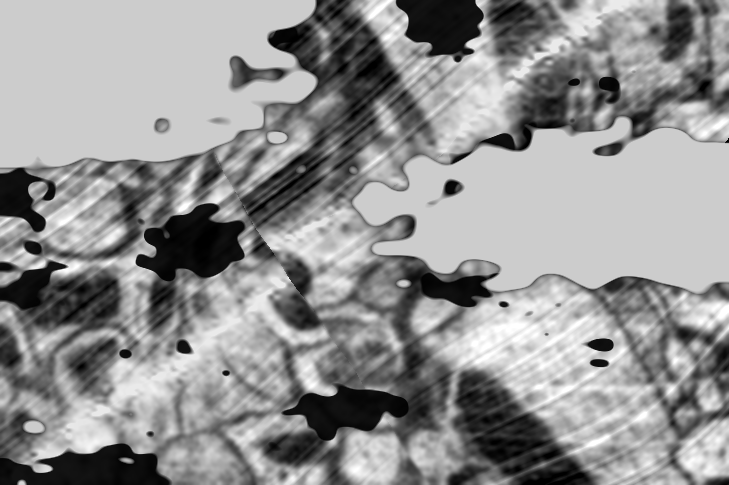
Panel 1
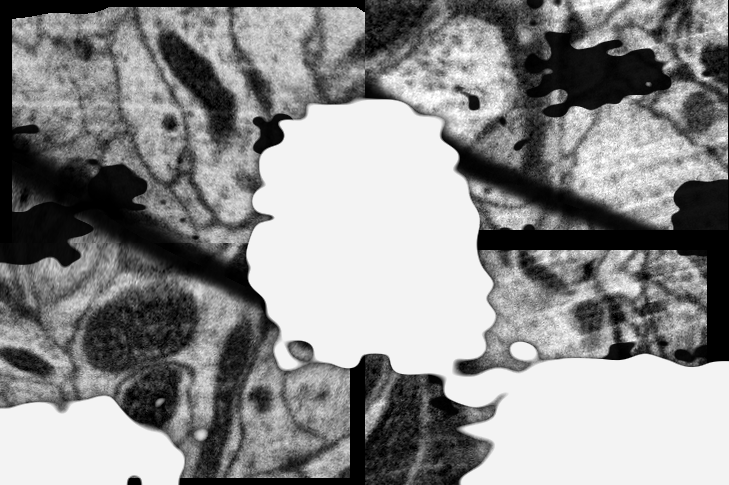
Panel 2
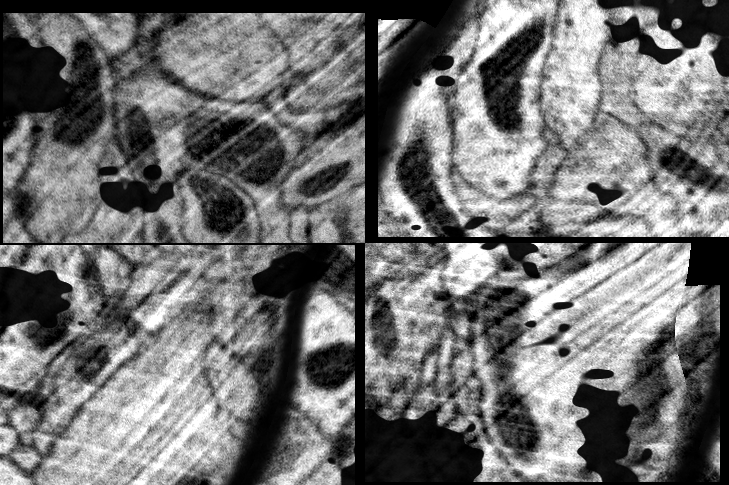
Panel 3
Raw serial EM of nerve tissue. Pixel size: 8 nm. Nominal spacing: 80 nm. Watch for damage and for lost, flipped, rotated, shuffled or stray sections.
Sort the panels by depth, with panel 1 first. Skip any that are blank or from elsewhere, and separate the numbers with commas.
1, 3, 2

